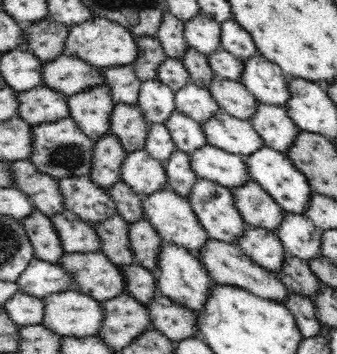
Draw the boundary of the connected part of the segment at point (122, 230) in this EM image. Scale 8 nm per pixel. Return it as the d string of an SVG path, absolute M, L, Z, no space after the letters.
M112 215L102 223L92 223L96 234L100 236L104 255L108 256L118 266L134 265L136 263L132 248L130 248L130 234L128 222L119 215Z

